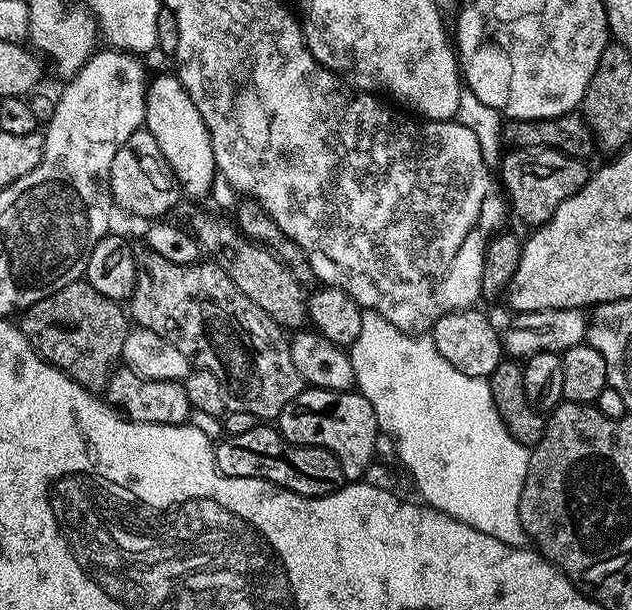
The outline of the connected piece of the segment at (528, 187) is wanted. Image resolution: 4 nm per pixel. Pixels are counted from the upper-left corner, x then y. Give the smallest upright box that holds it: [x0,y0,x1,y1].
[498,147,589,228]

